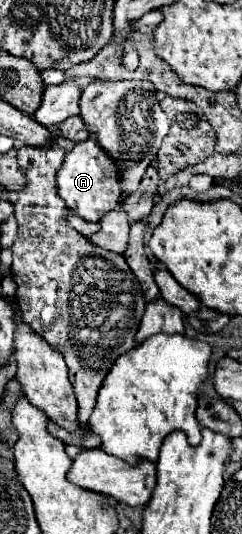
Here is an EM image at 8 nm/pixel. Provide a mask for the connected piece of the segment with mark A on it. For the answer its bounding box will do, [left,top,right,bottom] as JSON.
[57,138,121,222]

